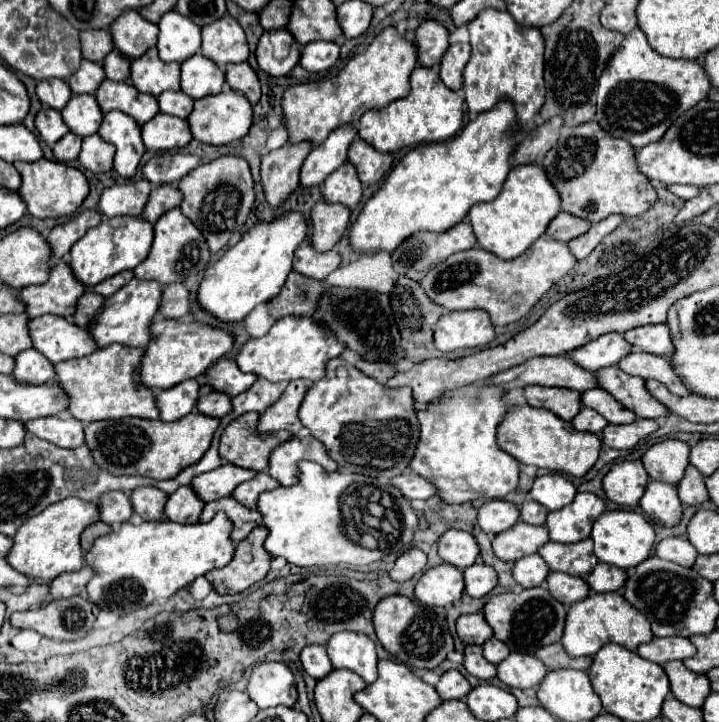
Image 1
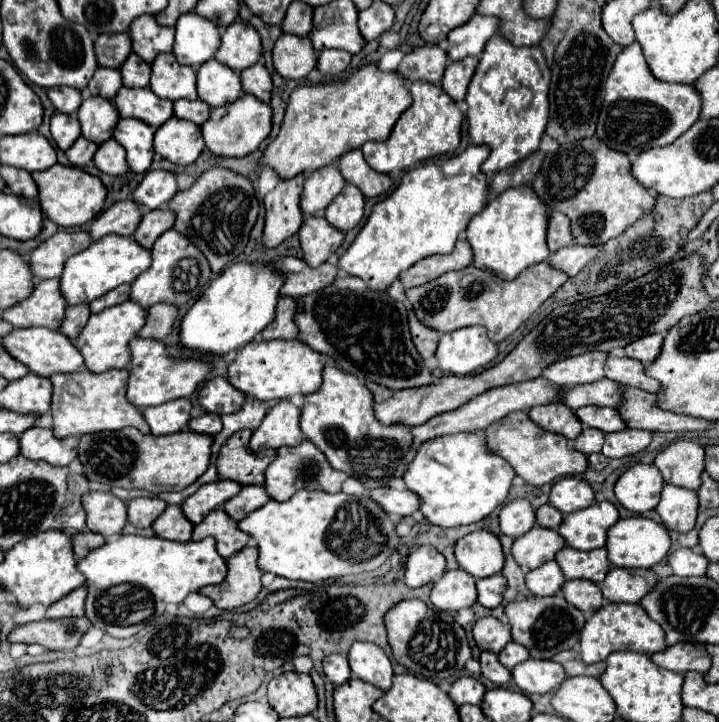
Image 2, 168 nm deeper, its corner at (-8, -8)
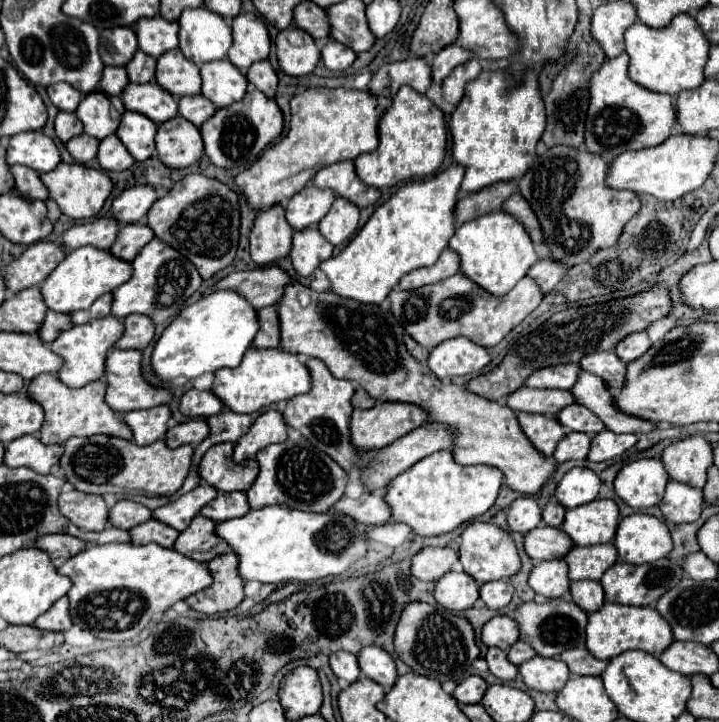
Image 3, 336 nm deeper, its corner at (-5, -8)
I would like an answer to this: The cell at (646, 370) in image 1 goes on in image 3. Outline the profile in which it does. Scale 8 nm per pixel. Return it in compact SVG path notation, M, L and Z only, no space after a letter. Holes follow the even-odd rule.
M599 351L599 353L585 355L579 361L579 365L581 365L583 371L599 375L613 391L617 391L617 389L621 389L625 385L627 365L611 351Z

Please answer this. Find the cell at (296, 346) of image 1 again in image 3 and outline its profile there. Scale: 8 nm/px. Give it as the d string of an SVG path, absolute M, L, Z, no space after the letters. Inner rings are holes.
M249 347L241 365L225 367L215 373L215 381L211 391L225 403L225 407L235 413L255 413L261 407L269 407L283 399L291 399L295 395L307 393L311 389L311 371L305 363L297 359L297 355L287 353L283 349L257 349Z

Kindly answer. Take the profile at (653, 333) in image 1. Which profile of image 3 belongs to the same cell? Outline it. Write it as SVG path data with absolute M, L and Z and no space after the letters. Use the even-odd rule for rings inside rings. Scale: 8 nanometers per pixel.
M641 331L641 333L631 333L629 337L625 337L625 339L617 345L615 353L617 353L617 357L619 357L621 361L631 363L631 361L639 359L643 353L647 353L649 347L651 347L651 339L649 339L649 335L647 335L645 331Z

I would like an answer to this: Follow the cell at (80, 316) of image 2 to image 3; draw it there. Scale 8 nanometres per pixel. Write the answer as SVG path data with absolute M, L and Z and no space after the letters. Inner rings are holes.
M49 311L41 329L39 329L39 337L45 341L45 343L53 343L55 337L59 337L63 331L71 329L73 327L73 321L69 315L65 313L53 313Z

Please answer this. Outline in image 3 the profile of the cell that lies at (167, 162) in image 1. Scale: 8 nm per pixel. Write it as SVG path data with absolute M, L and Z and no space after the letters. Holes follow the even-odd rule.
M135 185L125 189L113 201L113 217L119 223L137 223L143 221L149 207L159 199L155 187L151 185Z

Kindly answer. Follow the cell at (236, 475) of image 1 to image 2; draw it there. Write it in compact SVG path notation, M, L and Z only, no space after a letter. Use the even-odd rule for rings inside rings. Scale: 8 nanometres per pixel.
M214 481L214 483L206 483L202 485L194 495L190 495L182 505L182 513L188 517L188 521L192 521L194 525L198 525L212 509L216 509L218 505L222 505L224 501L228 501L230 497L234 497L242 487L236 485L236 481Z

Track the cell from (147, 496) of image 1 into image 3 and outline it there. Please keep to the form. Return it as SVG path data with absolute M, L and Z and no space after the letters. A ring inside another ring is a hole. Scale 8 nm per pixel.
M117 501L109 511L109 523L121 529L133 529L139 523L145 523L153 517L153 511L135 501Z

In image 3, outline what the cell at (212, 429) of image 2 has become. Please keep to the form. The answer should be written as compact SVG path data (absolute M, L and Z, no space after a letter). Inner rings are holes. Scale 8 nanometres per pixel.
M189 419L185 423L179 423L171 427L165 435L165 443L169 447L179 447L179 445L197 445L209 435L209 425L205 419Z

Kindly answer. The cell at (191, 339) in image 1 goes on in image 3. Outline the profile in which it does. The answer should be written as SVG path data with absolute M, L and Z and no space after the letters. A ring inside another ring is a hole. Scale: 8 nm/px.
M113 349L107 357L107 403L113 411L117 413L127 413L133 409L149 409L149 407L157 407L161 403L171 403L173 393L171 389L165 387L153 387L143 371L141 371L141 351L139 349Z

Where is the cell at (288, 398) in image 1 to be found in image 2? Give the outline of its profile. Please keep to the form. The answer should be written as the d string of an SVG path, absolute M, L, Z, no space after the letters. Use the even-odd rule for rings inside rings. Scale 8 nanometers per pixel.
M278 401L264 417L262 425L250 437L250 449L278 449L282 445L300 445L304 439L300 431L300 409L290 401Z

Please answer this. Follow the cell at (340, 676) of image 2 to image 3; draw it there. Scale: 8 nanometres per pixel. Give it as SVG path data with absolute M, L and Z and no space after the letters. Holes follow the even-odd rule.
M337 651L329 657L331 669L335 673L335 677L343 683L353 683L361 677L361 669L357 665L357 657L353 653L347 651Z

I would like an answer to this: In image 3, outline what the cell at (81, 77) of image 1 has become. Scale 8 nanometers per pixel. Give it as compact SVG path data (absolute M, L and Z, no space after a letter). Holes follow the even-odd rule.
M105 67L97 89L103 91L105 95L119 95L127 83L129 83L129 79L127 79L127 73L123 67Z

